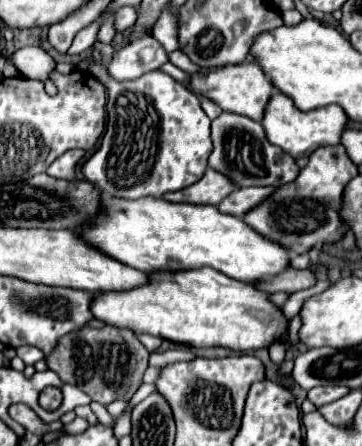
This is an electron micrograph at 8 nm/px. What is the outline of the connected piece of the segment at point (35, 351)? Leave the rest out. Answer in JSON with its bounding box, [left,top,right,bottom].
[17,346,43,364]

